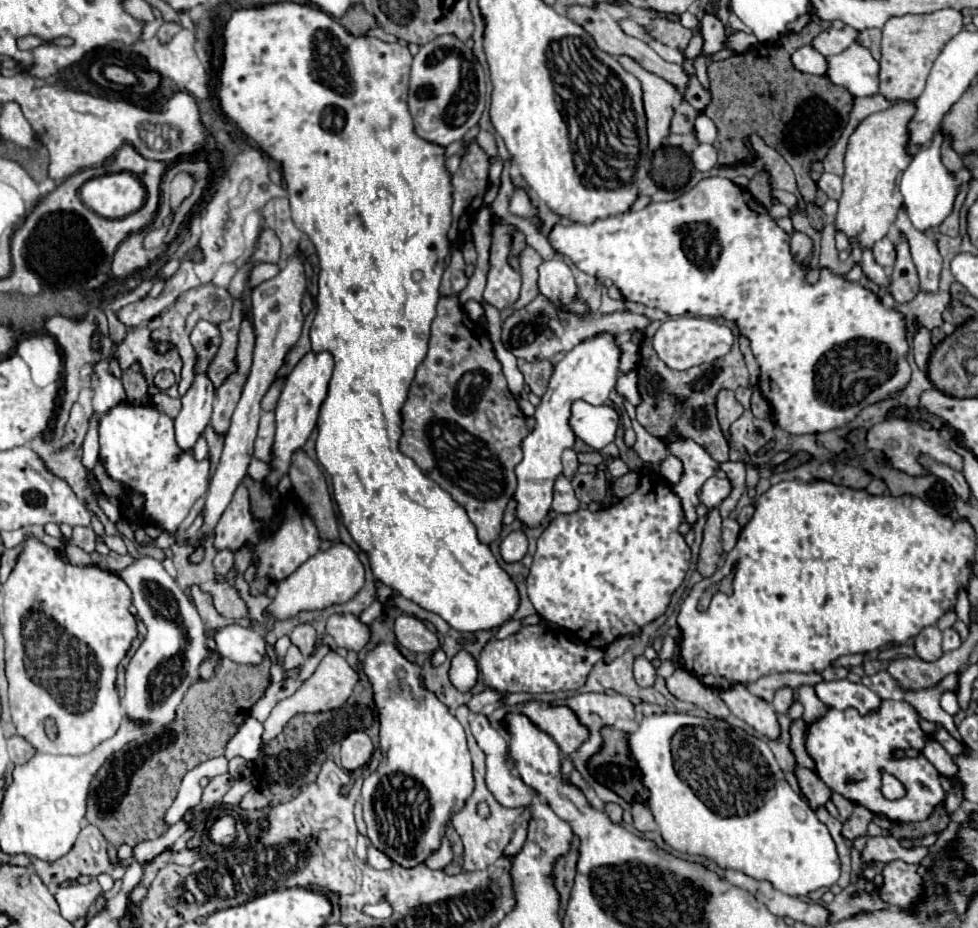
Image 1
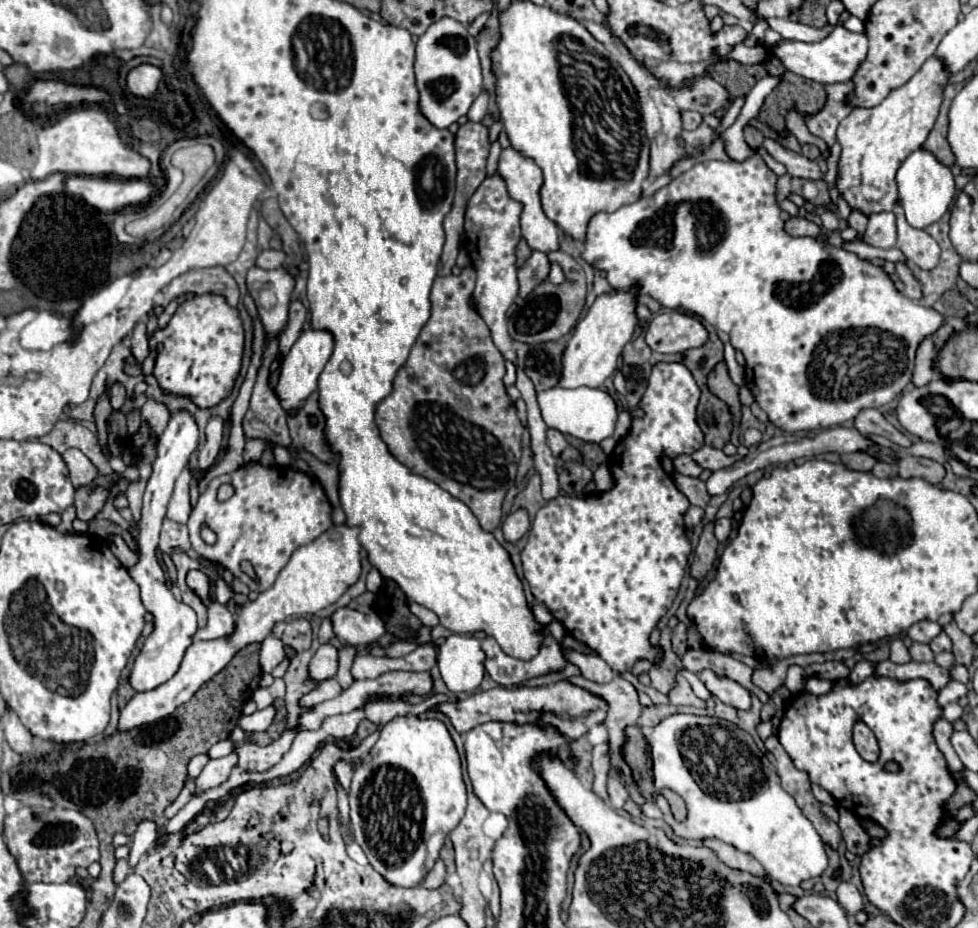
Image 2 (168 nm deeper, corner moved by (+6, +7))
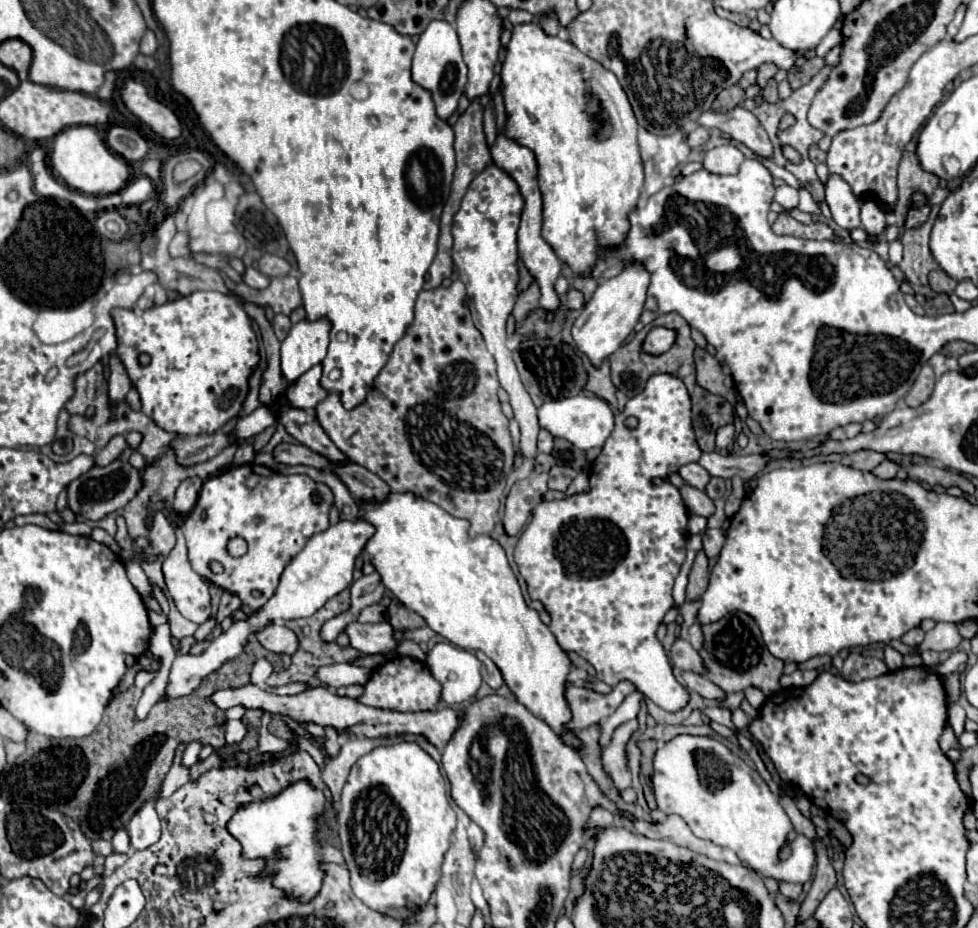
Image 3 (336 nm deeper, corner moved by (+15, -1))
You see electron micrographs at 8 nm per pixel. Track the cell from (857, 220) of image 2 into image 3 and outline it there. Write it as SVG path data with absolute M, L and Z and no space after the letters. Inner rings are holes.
M830 175L824 189L832 219L844 229L860 227L860 201L852 195L848 183L844 183L838 175Z

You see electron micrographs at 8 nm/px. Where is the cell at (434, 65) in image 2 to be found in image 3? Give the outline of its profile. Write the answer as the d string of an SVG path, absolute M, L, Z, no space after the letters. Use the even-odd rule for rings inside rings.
M432 21L426 31L420 35L416 43L416 53L412 59L412 81L430 91L432 101L436 105L436 115L440 119L448 119L456 109L458 101L464 95L464 87L468 81L468 69L462 61L462 51L458 43L456 29L444 21Z

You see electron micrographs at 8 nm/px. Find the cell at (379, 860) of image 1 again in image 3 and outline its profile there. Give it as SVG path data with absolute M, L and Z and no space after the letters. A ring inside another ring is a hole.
M300 781L288 787L288 791L282 791L272 799L240 807L240 811L236 811L236 815L228 823L228 831L236 839L240 839L244 847L244 855L266 857L268 871L272 873L276 887L304 901L312 899L312 895L320 891L320 883L324 875L318 869L318 861L322 859L322 855L324 855L324 861L334 861L344 865L344 857L340 849L320 847L314 841L314 831L316 831L314 817L324 811L324 803L326 801L320 789L314 789L308 783ZM276 853L284 857L276 857Z

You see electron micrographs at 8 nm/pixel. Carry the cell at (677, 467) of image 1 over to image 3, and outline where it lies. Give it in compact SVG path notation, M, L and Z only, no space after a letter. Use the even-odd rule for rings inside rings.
M688 463L688 465L684 465L678 473L680 473L680 477L682 477L688 485L692 485L692 487L696 487L696 489L704 489L706 483L710 481L708 471L704 471L698 463Z

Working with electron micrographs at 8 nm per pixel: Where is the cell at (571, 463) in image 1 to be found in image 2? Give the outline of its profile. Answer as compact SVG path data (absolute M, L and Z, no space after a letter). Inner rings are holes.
M549 429L549 431L547 431L547 445L549 445L549 449L553 451L553 455L559 457L559 453L567 447L567 441L565 441L563 433Z

